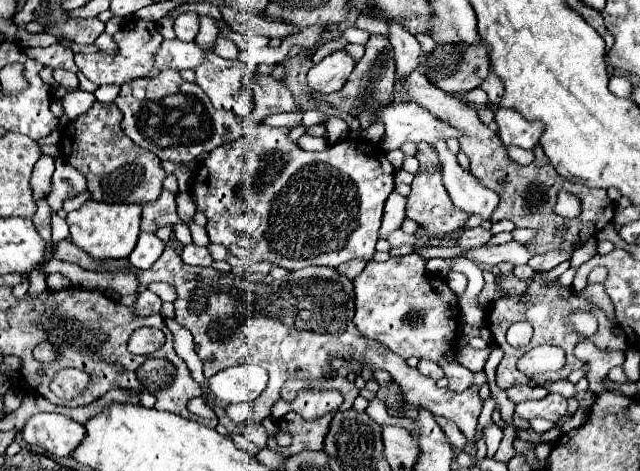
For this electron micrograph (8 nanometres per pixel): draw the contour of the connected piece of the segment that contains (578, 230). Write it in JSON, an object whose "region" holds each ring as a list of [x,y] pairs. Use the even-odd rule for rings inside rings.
{"region":[[[412,71],[410,75],[406,75],[404,81],[396,81],[394,91],[392,91],[392,101],[400,103],[400,101],[414,101],[420,107],[424,107],[426,111],[438,115],[438,119],[442,119],[444,123],[450,123],[450,127],[462,131],[462,139],[460,141],[460,149],[468,155],[470,159],[470,171],[490,189],[494,189],[500,195],[500,203],[494,209],[492,215],[492,223],[508,219],[512,221],[516,227],[528,227],[528,229],[538,229],[540,235],[534,241],[534,249],[536,253],[546,253],[550,249],[558,249],[562,241],[568,241],[572,245],[582,245],[588,237],[592,237],[594,233],[598,233],[614,215],[614,203],[606,197],[606,189],[590,189],[586,185],[578,185],[578,183],[570,183],[566,179],[562,179],[552,163],[546,159],[544,151],[540,147],[534,147],[534,161],[530,165],[518,165],[516,161],[512,161],[506,153],[506,147],[502,143],[502,139],[490,131],[480,119],[474,107],[466,105],[462,99],[452,97],[450,93],[440,91],[438,87],[434,87],[424,75],[422,71]],[[560,191],[570,191],[572,195],[576,195],[582,201],[582,211],[578,217],[574,219],[566,219],[554,213],[554,205],[556,205],[556,197]]]}

